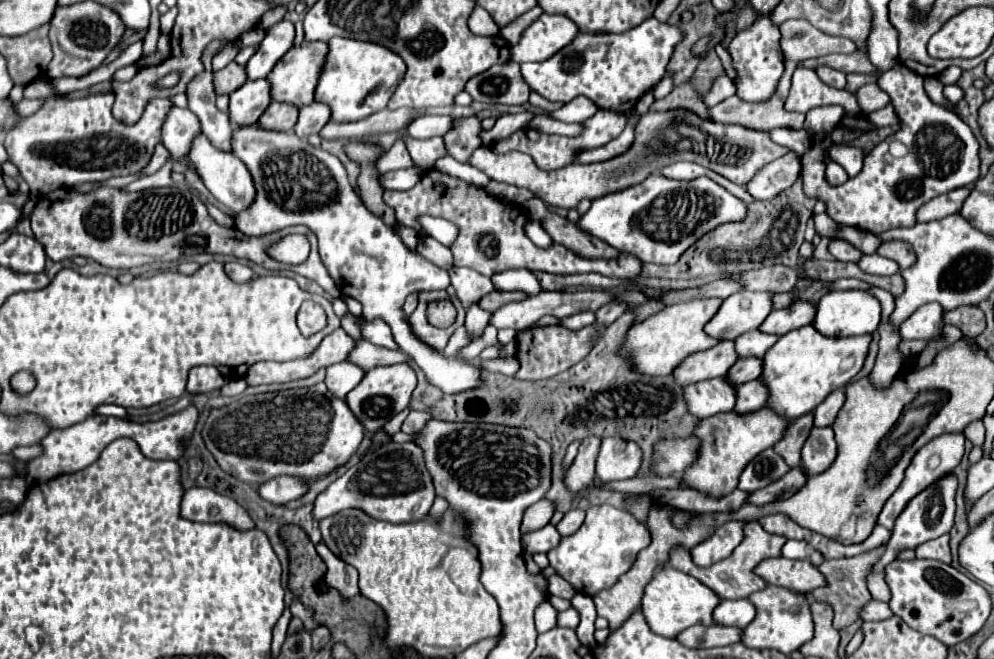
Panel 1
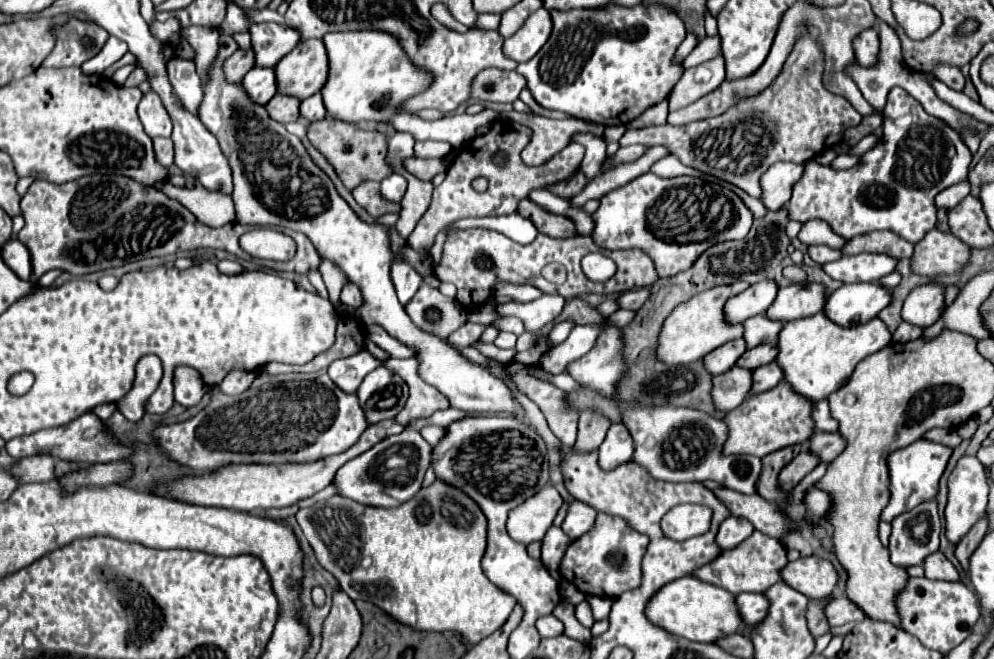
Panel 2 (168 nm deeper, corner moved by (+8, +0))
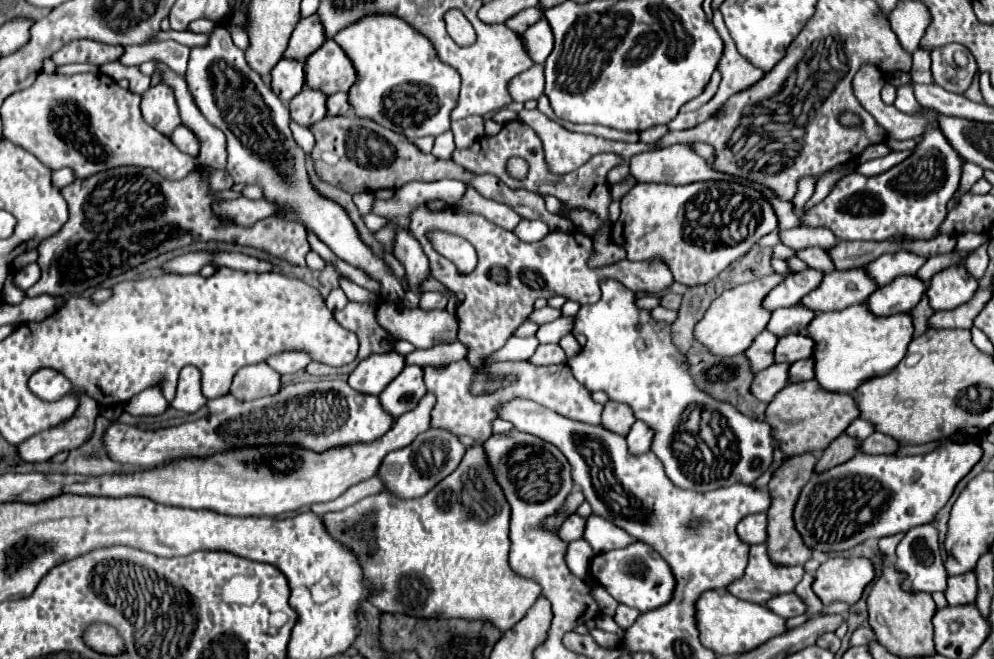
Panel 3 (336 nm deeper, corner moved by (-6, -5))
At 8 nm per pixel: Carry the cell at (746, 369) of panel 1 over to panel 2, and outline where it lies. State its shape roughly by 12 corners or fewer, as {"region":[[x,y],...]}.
{"region":[[758,345],[736,365],[754,371],[774,361],[776,345]]}

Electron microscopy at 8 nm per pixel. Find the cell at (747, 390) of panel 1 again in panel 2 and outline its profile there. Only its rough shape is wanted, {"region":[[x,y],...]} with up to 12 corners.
{"region":[[776,363],[762,365],[754,371],[750,393],[774,389],[782,379]]}

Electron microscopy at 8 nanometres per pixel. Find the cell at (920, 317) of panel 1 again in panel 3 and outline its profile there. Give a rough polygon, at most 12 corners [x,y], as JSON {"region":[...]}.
{"region":[[964,266],[932,276],[926,294],[934,310],[968,302],[976,278]]}

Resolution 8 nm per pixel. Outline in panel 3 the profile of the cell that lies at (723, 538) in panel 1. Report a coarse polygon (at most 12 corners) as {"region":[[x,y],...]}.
{"region":[[766,514],[744,516],[736,528],[746,544],[766,542]]}

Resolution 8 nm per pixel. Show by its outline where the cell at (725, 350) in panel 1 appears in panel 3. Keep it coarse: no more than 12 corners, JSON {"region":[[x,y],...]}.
{"region":[[764,332],[752,342],[746,356],[754,372],[774,364],[776,334]]}

